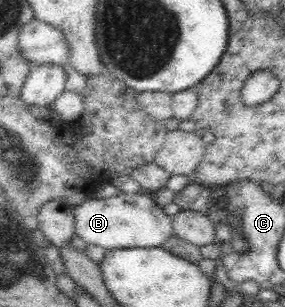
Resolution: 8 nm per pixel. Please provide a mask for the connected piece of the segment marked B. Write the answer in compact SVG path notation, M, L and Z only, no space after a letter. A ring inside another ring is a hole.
M149 189L109 198L85 199L81 205L73 205L72 208L75 216L74 233L86 244L98 245L106 251L158 247L173 236L172 217L155 204L153 191Z

